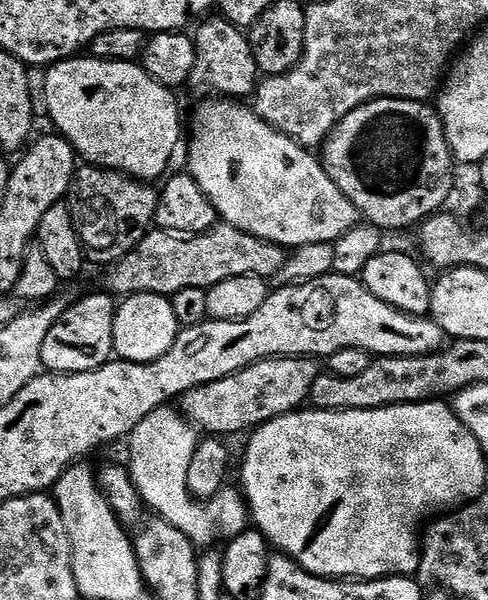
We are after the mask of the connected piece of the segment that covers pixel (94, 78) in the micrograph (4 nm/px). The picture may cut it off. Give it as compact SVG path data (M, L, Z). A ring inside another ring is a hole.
M75 57L54 63L45 68L45 73L44 97L49 122L54 122L53 130L67 139L75 152L86 158L83 160L87 164L107 167L110 171L120 171L132 179L143 181L161 180L171 170L170 158L178 147L178 138L184 135L182 115L178 112L175 92L171 88L156 82L137 62L117 63L93 57Z

